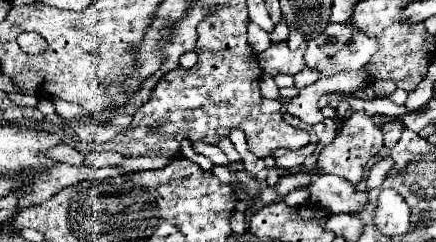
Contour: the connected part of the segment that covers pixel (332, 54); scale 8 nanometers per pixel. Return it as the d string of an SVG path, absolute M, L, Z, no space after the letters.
M329 24L323 34L319 34L317 38L313 38L307 44L305 62L311 70L319 72L319 78L329 78L329 76L335 76L339 72L363 68L377 50L379 50L379 44L375 38L365 36L363 32L357 32L349 24Z

